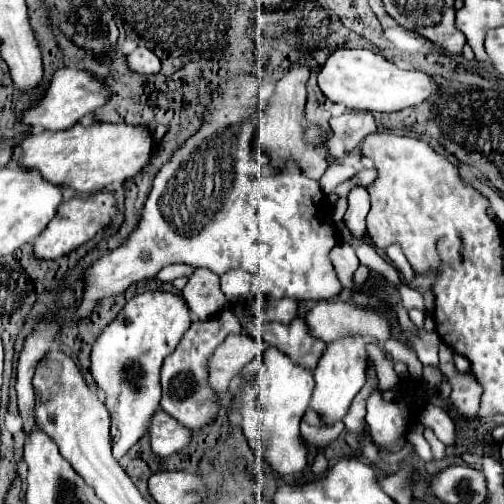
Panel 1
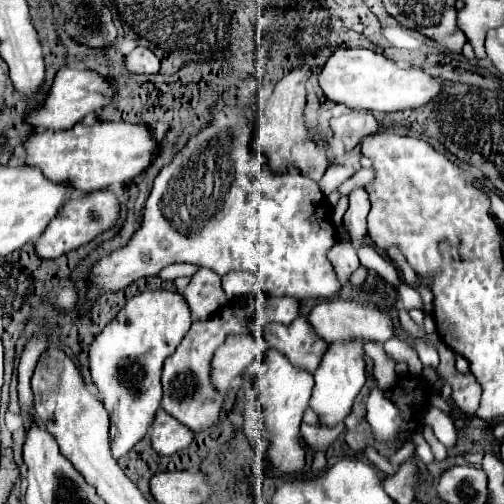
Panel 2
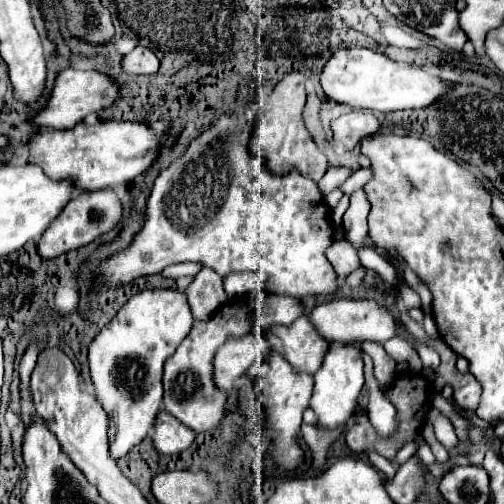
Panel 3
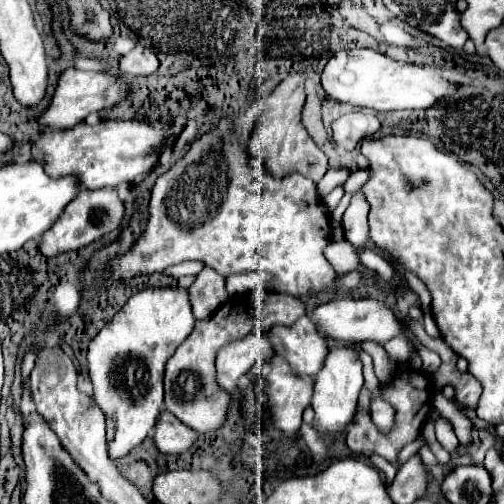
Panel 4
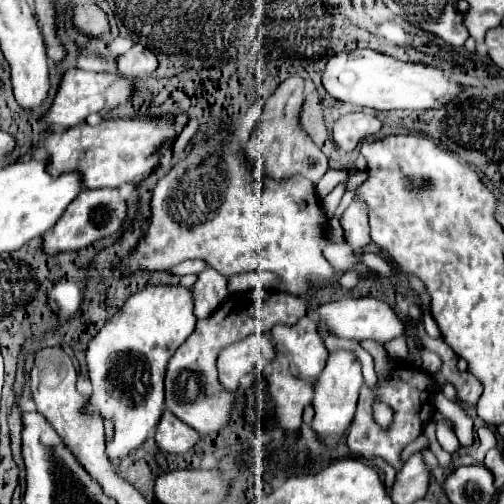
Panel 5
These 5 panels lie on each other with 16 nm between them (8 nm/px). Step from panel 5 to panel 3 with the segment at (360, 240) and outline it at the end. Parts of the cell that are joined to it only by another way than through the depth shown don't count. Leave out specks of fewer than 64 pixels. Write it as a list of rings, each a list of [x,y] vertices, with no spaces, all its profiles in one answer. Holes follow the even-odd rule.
[[[356,190],[354,194],[350,194],[350,206],[342,218],[342,226],[346,230],[346,238],[354,246],[362,246],[368,240],[368,224],[366,224],[368,212],[370,212],[370,204],[364,192]]]

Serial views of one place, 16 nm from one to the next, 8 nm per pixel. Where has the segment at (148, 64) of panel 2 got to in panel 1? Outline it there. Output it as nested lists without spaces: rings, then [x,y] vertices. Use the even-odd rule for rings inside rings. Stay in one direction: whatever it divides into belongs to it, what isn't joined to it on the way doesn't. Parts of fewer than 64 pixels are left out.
[[[140,46],[132,54],[128,54],[128,66],[138,74],[158,74],[162,68],[158,56],[152,54],[144,46]]]

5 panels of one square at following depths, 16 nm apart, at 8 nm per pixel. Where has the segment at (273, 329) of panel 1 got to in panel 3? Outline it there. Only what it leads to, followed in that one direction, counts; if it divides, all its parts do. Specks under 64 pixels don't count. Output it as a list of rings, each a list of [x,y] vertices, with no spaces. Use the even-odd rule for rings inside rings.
[[[300,316],[290,326],[254,326],[252,332],[262,334],[268,340],[270,348],[282,354],[296,370],[308,374],[314,374],[320,368],[322,358],[328,350],[328,344],[318,336],[306,316]]]

